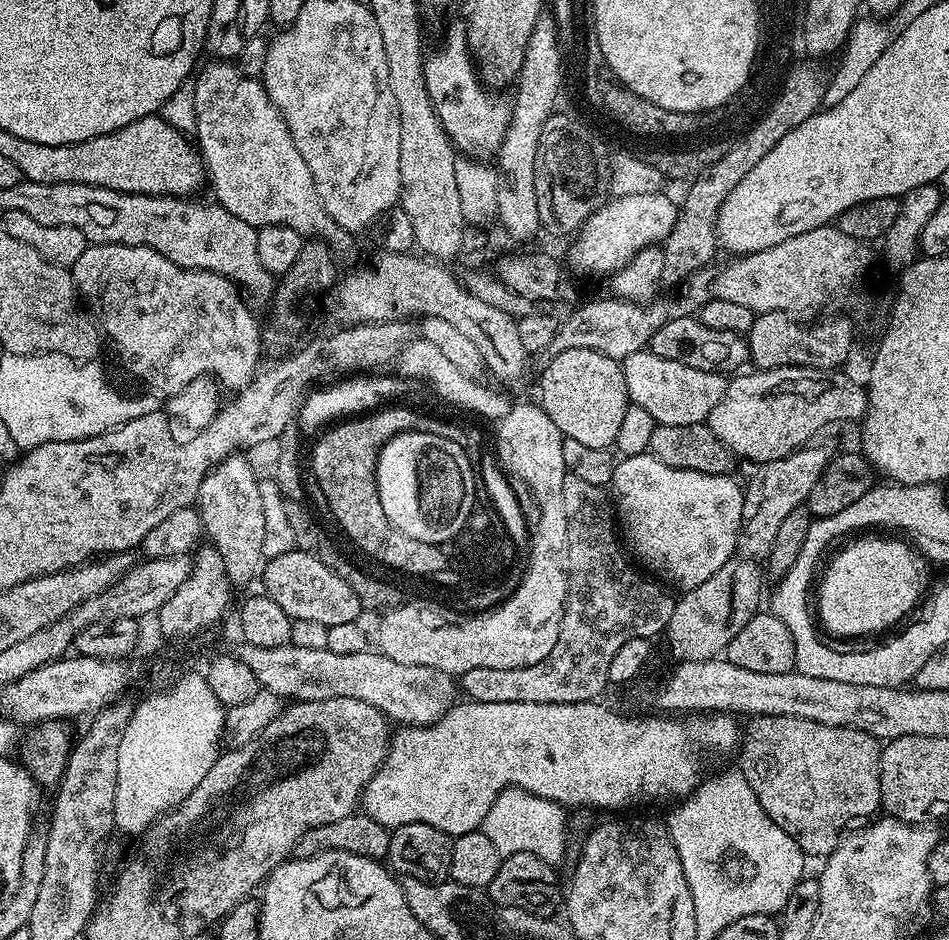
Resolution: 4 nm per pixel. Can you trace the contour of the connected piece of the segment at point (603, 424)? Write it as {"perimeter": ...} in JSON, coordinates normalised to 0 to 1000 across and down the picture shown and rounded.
{"perimeter":[[[592,371],[582,380],[583,383],[574,389],[573,397],[569,400],[569,433],[594,465],[605,466],[614,473],[644,478],[651,466],[655,444],[660,441],[664,429],[654,384],[640,380],[630,371]]]}

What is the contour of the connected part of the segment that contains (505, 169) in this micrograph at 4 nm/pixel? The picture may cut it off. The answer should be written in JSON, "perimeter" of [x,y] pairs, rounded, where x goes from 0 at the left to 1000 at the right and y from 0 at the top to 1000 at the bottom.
{"perimeter":[[[570,15],[563,23],[561,35],[554,45],[552,65],[542,90],[544,106],[538,107],[540,126],[535,131],[533,147],[521,170],[521,179],[525,184],[523,193],[525,238],[544,255],[561,255],[571,247],[567,232],[567,206],[563,206],[563,168],[567,164],[571,138],[581,126],[577,117],[582,109],[583,95],[586,94],[587,73],[592,69],[590,54],[592,48],[586,33],[585,16]]]}

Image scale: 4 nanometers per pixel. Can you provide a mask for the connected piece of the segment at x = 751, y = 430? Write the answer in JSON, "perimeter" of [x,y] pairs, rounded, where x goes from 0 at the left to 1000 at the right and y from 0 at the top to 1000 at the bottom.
{"perimeter":[[[803,391],[791,395],[792,396],[785,395],[783,398],[772,399],[770,403],[764,407],[761,423],[757,430],[752,432],[750,439],[746,441],[744,450],[748,459],[769,478],[772,486],[780,488],[781,485],[784,489],[793,489],[793,495],[800,496],[812,489],[824,487],[834,481],[840,481],[842,477],[848,476],[852,470],[859,469],[861,465],[863,465],[860,463],[862,463],[867,455],[872,455],[876,451],[898,451],[901,447],[903,450],[909,448],[910,443],[915,439],[915,418],[911,410],[909,407],[901,409],[901,406],[889,397],[889,394],[877,395],[867,391]]]}

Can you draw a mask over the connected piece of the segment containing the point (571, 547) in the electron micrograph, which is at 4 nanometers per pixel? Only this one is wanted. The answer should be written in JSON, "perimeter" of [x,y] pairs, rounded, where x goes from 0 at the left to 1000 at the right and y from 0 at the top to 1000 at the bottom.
{"perimeter":[[[599,504],[592,517],[592,538],[596,538],[599,569],[599,635],[588,683],[584,683],[584,691],[563,709],[542,713],[491,713],[491,717],[483,721],[483,732],[488,739],[489,736],[493,739],[490,741],[496,748],[604,749],[628,745],[636,732],[642,731],[643,703],[651,687],[669,677],[694,678],[704,667],[712,645],[709,631],[678,607],[669,609],[662,601],[663,593],[651,569],[642,524],[635,518]]]}

